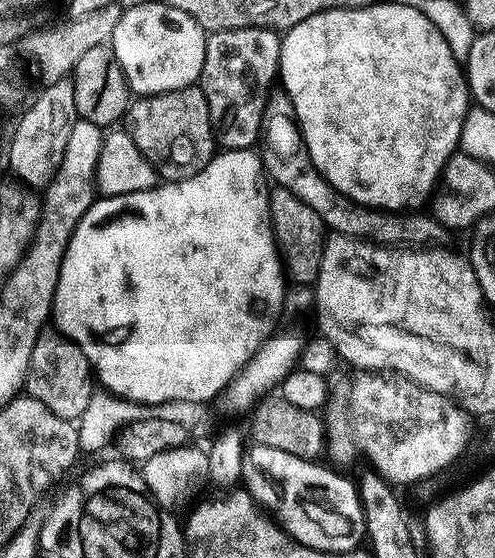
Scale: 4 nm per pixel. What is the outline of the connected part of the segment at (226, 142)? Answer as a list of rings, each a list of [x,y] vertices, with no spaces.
[[[263,28],[215,30],[205,39],[205,59],[199,85],[207,96],[207,108],[218,147],[247,150],[256,147],[263,134],[265,106],[279,78],[282,35]]]

